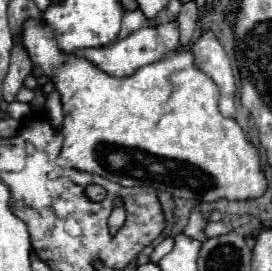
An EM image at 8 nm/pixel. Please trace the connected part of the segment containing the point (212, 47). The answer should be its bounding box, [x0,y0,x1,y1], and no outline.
[190,29,236,117]

